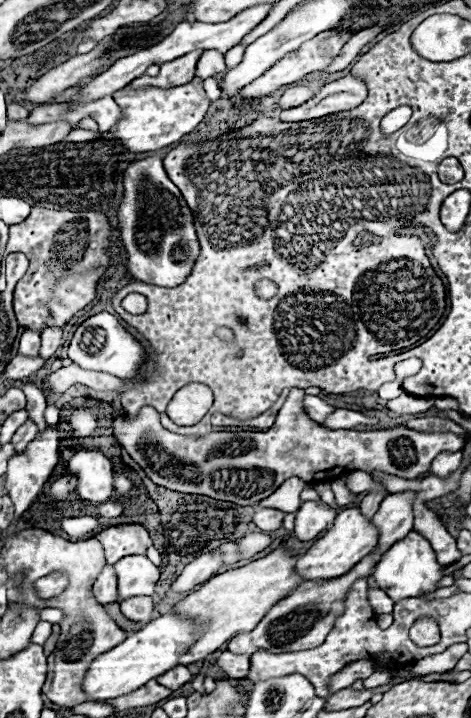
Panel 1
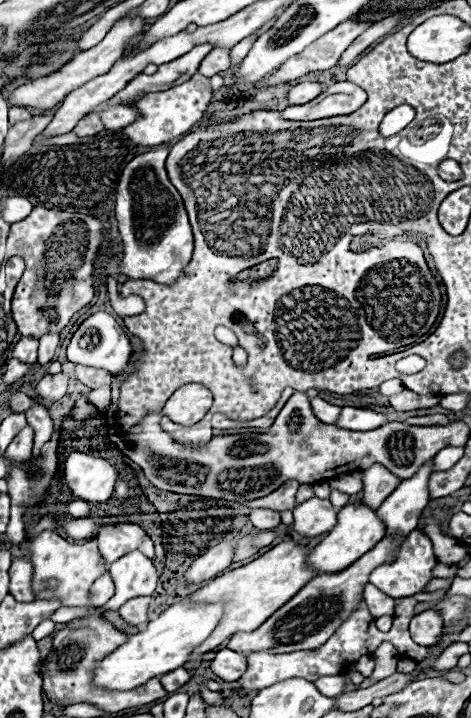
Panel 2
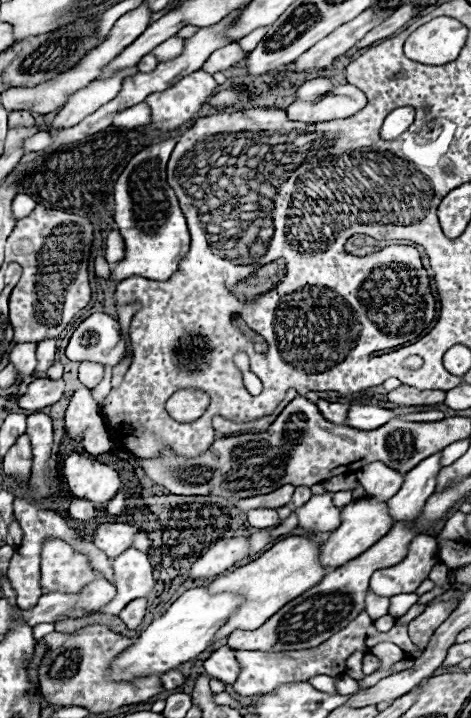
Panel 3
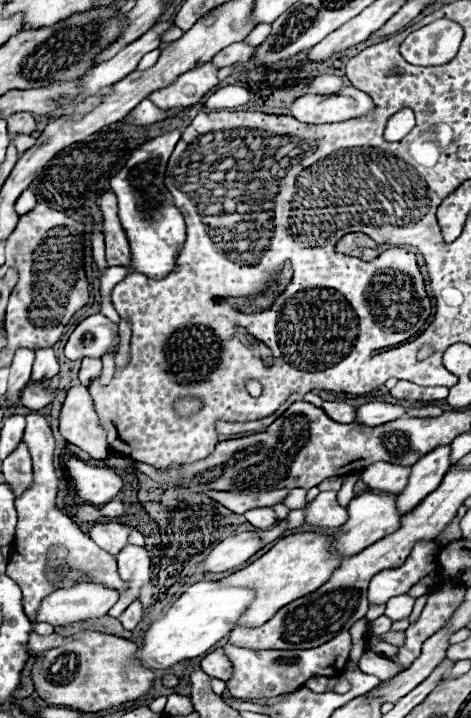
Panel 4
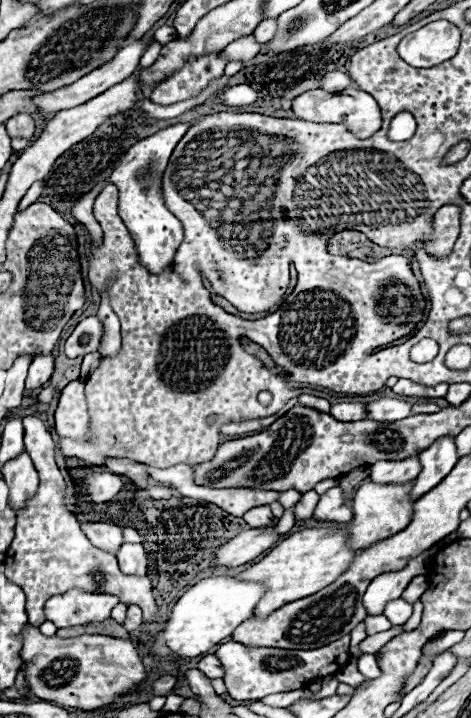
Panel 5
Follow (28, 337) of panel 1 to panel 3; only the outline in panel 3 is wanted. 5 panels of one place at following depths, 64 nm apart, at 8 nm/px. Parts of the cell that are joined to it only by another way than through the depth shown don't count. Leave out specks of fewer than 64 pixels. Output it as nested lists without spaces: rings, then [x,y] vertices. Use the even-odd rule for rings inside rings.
[[[34,342],[16,344],[14,350],[10,352],[10,362],[16,364],[16,368],[20,372],[18,380],[22,380],[24,376],[30,376],[36,368],[36,344]]]

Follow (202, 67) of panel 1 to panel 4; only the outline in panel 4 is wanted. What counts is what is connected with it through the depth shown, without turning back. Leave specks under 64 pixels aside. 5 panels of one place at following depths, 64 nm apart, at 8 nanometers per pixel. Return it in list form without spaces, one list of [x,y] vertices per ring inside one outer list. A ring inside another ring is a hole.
[[[236,42],[236,44],[230,44],[228,48],[220,50],[210,62],[220,70],[220,68],[226,68],[226,66],[234,66],[234,64],[240,64],[240,62],[250,60],[254,50],[256,50],[256,48],[246,46],[244,42]]]

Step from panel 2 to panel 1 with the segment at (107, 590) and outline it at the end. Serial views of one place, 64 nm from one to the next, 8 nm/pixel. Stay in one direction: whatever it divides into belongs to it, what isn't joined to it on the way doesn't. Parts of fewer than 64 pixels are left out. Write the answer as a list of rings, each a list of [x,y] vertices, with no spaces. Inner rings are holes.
[[[110,564],[104,566],[98,580],[94,582],[94,596],[100,604],[116,602],[116,598],[118,598],[118,580],[116,580],[114,566],[110,566]]]

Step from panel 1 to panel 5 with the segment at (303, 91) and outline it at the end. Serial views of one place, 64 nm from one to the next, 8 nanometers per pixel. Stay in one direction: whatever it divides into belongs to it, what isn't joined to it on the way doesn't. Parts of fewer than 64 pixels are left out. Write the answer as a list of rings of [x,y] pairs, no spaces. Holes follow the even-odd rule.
[[[328,72],[324,78],[320,78],[320,88],[326,92],[340,92],[350,86],[350,78],[342,72]]]

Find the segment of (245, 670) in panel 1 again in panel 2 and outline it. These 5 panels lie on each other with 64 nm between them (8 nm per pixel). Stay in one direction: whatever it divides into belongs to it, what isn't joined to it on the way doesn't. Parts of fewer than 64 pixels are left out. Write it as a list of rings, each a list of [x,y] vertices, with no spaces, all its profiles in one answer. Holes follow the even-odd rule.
[[[222,648],[216,652],[216,658],[212,660],[210,664],[212,672],[216,676],[220,676],[222,680],[226,682],[236,682],[240,680],[240,676],[246,672],[248,668],[248,662],[246,662],[246,656],[244,654],[238,654],[234,650],[228,650],[228,648]]]

